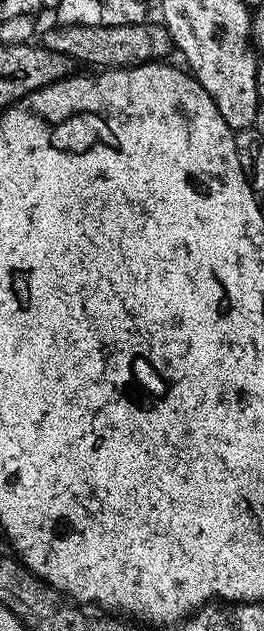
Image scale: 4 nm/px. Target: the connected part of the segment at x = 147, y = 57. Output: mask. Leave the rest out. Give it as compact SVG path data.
M145 22L134 26L70 26L60 24L52 28L42 39L43 47L58 54L66 54L71 60L84 64L98 64L99 69L131 68L134 64L149 64L157 58L173 55L174 45L163 23Z

